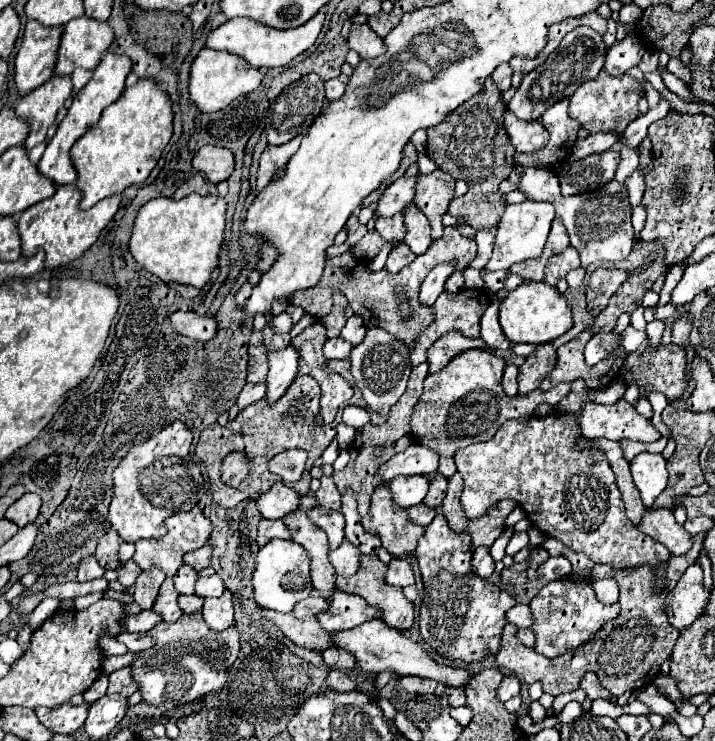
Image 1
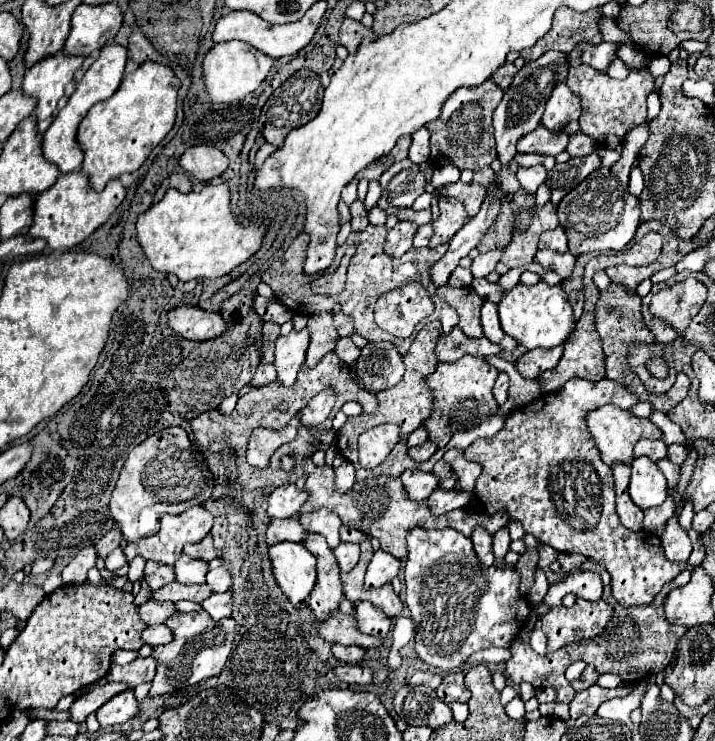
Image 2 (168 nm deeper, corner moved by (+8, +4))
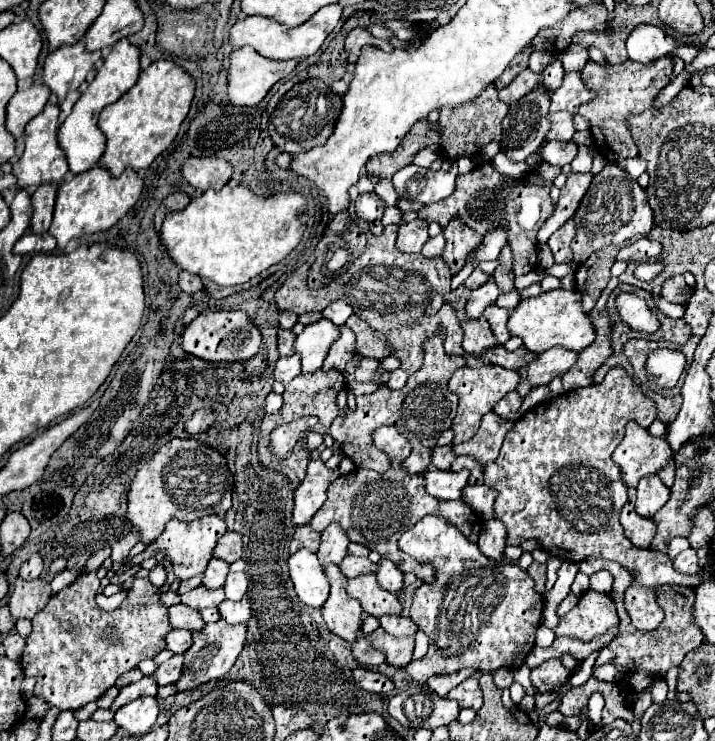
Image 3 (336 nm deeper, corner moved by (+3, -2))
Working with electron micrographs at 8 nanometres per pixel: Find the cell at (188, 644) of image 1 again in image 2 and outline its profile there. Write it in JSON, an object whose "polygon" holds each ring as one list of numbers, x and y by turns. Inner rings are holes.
{"polygon":[[204,610,198,612,174,612,164,622,174,638,164,644,164,646,154,646,152,658,156,660,156,676,152,680,152,688,148,696,162,696,162,694,172,694,182,688,188,688,192,684,198,684,200,680,218,676,228,660,228,654,232,650,234,642,234,620,224,618,224,620,210,620]]}

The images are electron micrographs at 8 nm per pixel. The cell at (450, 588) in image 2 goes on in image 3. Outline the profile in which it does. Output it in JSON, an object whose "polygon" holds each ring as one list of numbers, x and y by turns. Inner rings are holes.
{"polygon":[[427,516,419,520,413,528,409,528,399,538,399,548,413,556,419,562,427,562,435,568,437,580,433,584,423,584,413,598,411,604,411,618,431,638,429,652,421,660,413,660,405,672,417,680,427,682,431,676,437,674,453,674,461,668,477,668,481,672,495,672,497,668,519,668,525,662,525,656,535,646,535,632,541,624,543,614,543,596,535,592,533,578,527,570,521,570,517,564,503,564,489,560,471,544,453,524,449,524,441,516]]}

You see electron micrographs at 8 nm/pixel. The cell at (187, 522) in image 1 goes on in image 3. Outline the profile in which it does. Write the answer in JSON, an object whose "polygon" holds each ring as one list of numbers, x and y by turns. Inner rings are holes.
{"polygon":[[205,516,205,518,193,520,193,522,171,520,171,522,167,522,165,532,163,532,155,542,151,542,145,552,133,556,131,562,129,562,119,574,123,574,123,572,125,572,129,566,133,566,133,564,139,564,139,562,143,562,143,560,147,560,147,558,153,558,153,554,155,554,157,550,161,550,161,552,165,554,165,558,173,564,175,578,187,580,187,578,195,576,195,574,205,572,205,568,207,568,207,564,209,564,209,560,211,560,211,556,213,556,213,550,215,550,217,540,219,540,225,532,227,532,227,524,225,524,225,520,219,518,219,516]]}

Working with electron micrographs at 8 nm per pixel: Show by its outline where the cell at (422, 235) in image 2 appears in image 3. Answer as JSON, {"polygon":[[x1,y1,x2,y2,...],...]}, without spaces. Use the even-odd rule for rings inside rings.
{"polygon":[[439,234,435,238,429,238,429,242,423,246,421,254,425,258,437,258,443,254,443,248,445,248,445,238,443,238,443,234]]}

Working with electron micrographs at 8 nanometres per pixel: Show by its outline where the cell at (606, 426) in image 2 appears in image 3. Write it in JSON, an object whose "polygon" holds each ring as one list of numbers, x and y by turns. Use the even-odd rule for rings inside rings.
{"polygon":[[629,422,625,438,613,452,613,462,621,468,623,480,627,486,637,488,639,480,647,474,657,474,673,458,673,450,667,446,667,440,651,436,637,422]]}

